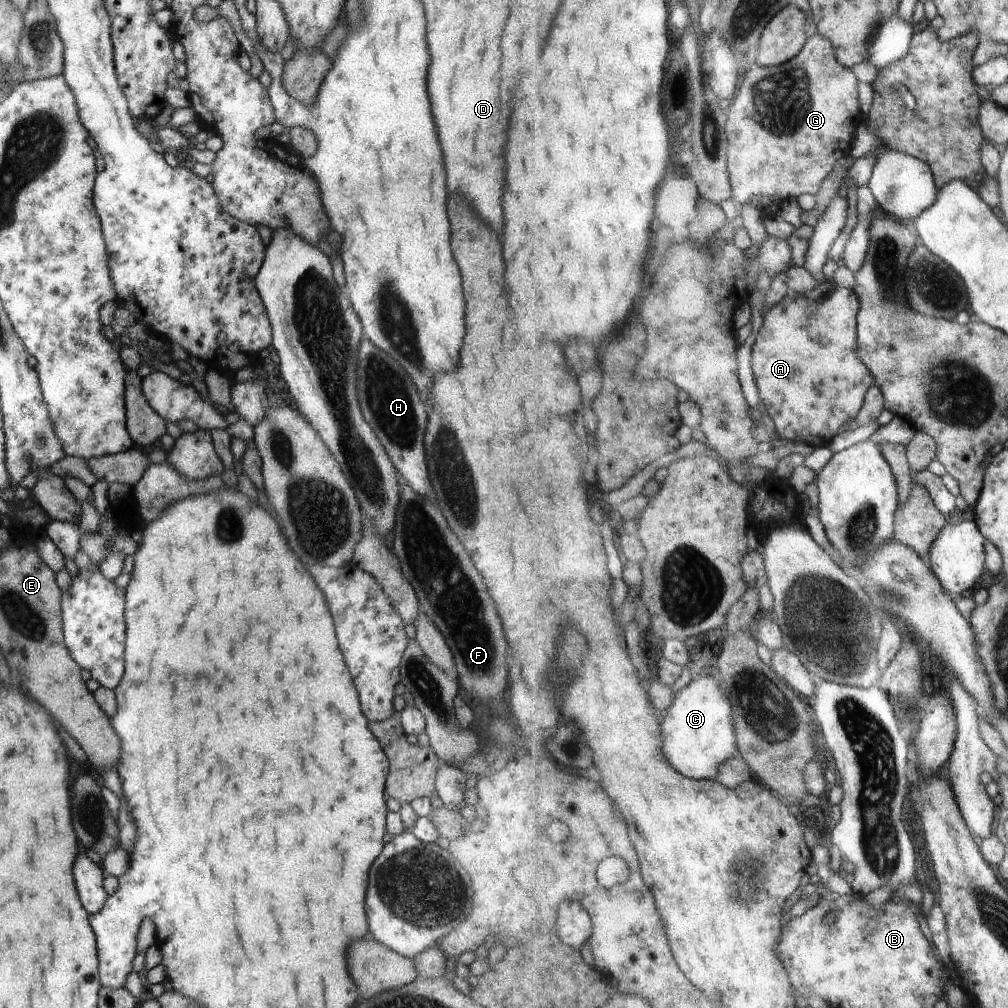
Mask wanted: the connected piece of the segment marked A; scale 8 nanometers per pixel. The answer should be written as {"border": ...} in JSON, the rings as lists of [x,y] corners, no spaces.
{"border":[[[833,286],[827,297],[812,300],[797,292],[790,292],[765,314],[766,324],[754,348],[754,370],[760,386],[760,396],[768,412],[778,424],[779,436],[794,443],[822,446],[828,444],[849,420],[857,419],[866,404],[875,376],[860,356],[859,293]]]}

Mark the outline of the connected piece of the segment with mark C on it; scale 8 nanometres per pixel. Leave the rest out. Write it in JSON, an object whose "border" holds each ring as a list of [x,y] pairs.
{"border":[[[704,675],[677,693],[677,701],[667,710],[662,724],[664,754],[670,764],[690,778],[718,778],[720,766],[729,758],[739,756],[739,733],[736,732],[736,710],[721,679]]]}

